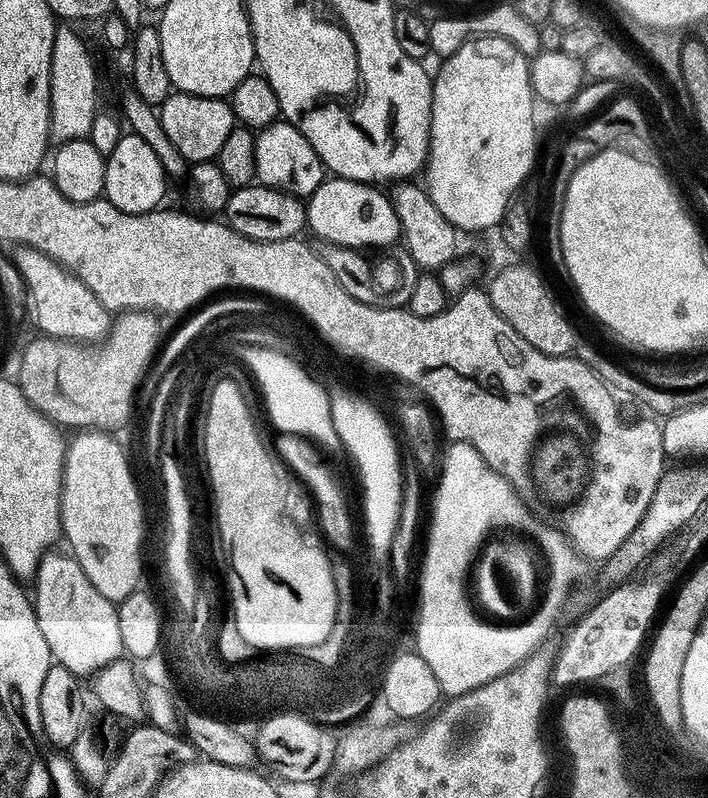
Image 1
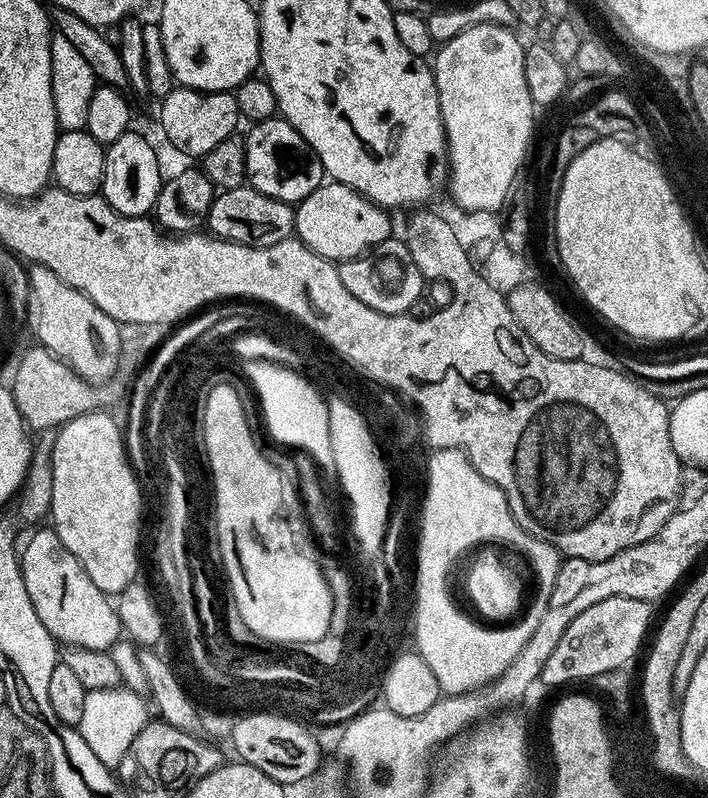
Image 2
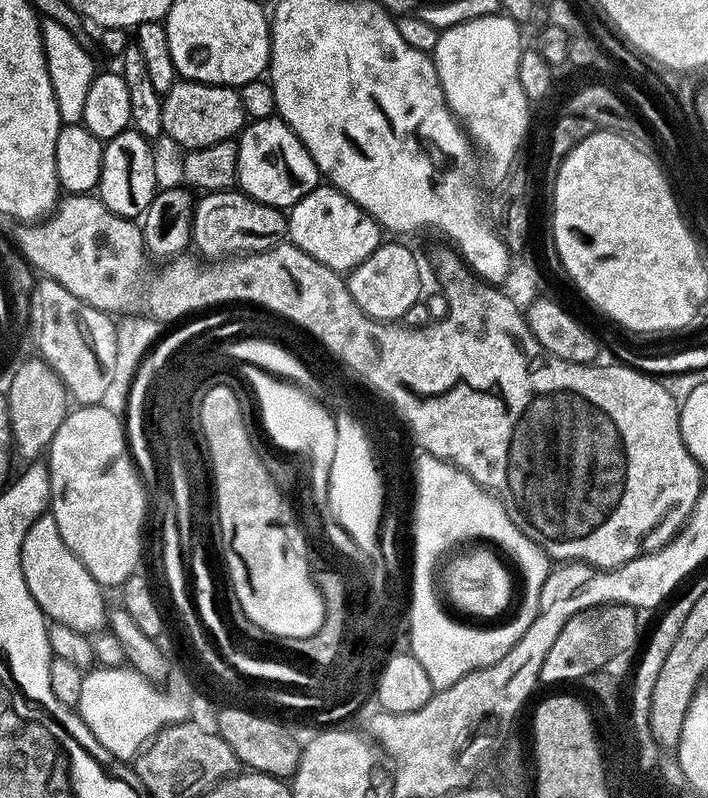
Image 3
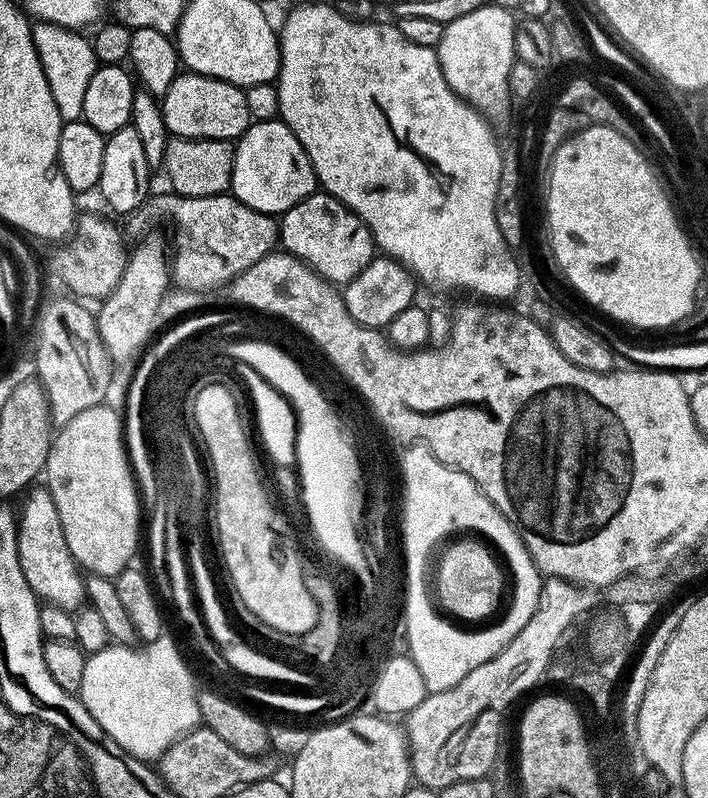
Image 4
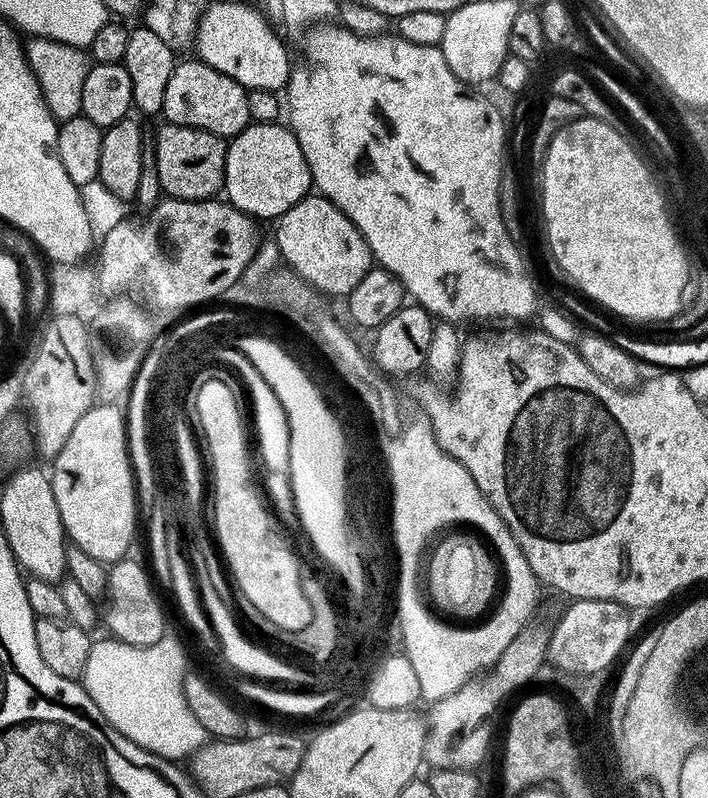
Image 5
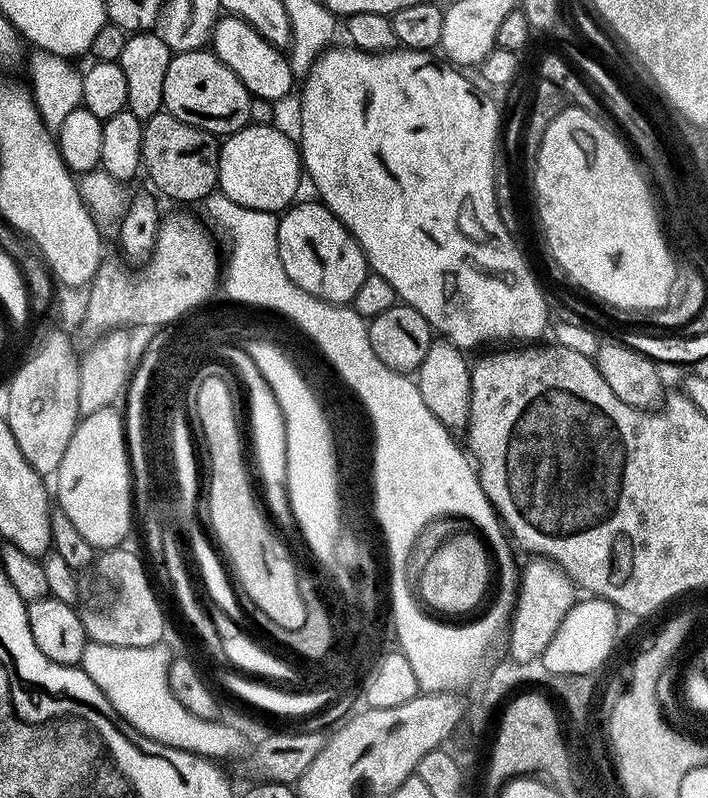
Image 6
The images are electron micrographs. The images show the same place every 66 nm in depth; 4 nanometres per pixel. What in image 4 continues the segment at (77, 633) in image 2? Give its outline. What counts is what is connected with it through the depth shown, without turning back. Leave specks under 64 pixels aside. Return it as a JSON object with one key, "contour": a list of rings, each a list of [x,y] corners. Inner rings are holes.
{"contour":[[[31,487],[25,493],[22,508],[18,510],[17,542],[22,574],[26,574],[29,586],[32,587],[32,591],[36,593],[41,601],[47,602],[49,605],[68,606],[71,600],[76,600],[79,596],[80,598],[82,596],[82,576],[76,573],[78,565],[71,556],[68,544],[66,544],[57,508],[51,494],[47,487],[36,487]]]}

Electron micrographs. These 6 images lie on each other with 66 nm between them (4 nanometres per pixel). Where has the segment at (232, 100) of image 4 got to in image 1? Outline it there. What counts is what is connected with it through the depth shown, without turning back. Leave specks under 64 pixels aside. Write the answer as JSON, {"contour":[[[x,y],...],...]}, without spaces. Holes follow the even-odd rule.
{"contour":[[[173,91],[158,113],[166,137],[186,161],[197,164],[203,160],[216,160],[222,150],[222,142],[230,138],[230,130],[237,127],[238,121],[227,99],[218,96],[195,96],[189,92]]]}

